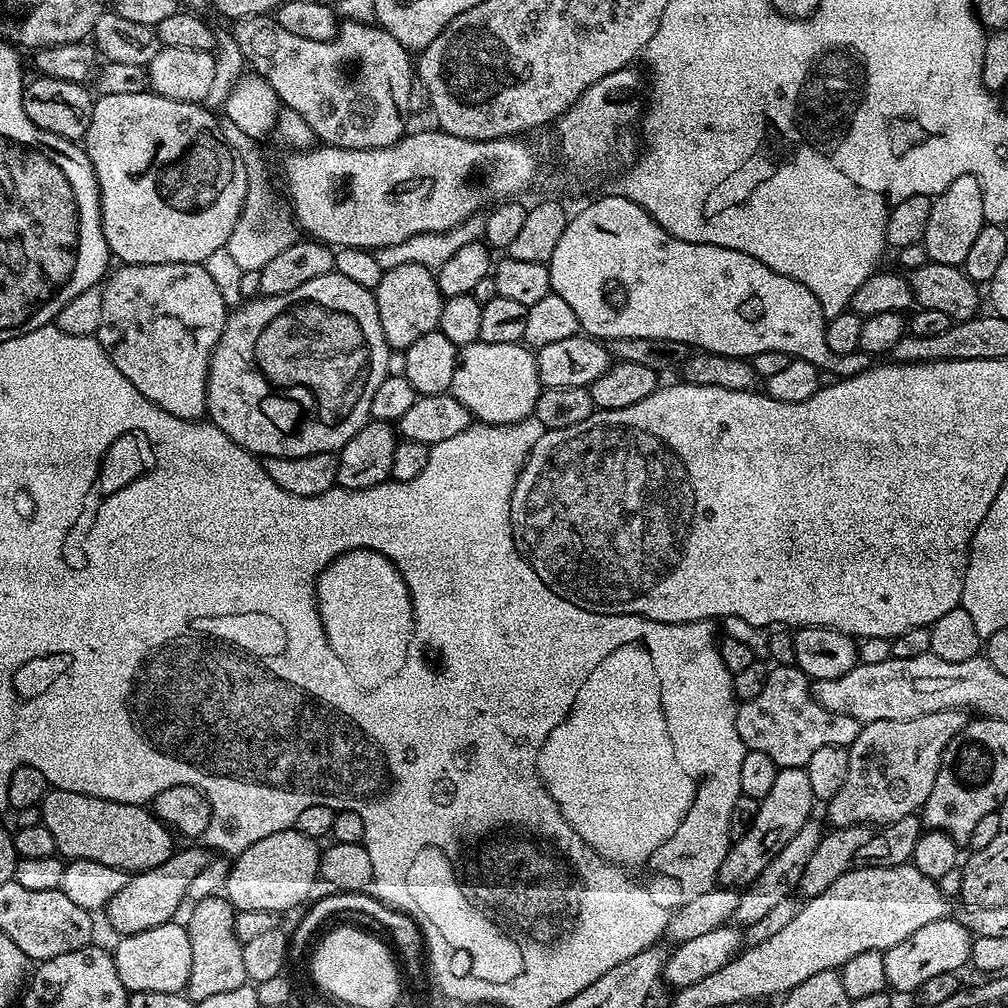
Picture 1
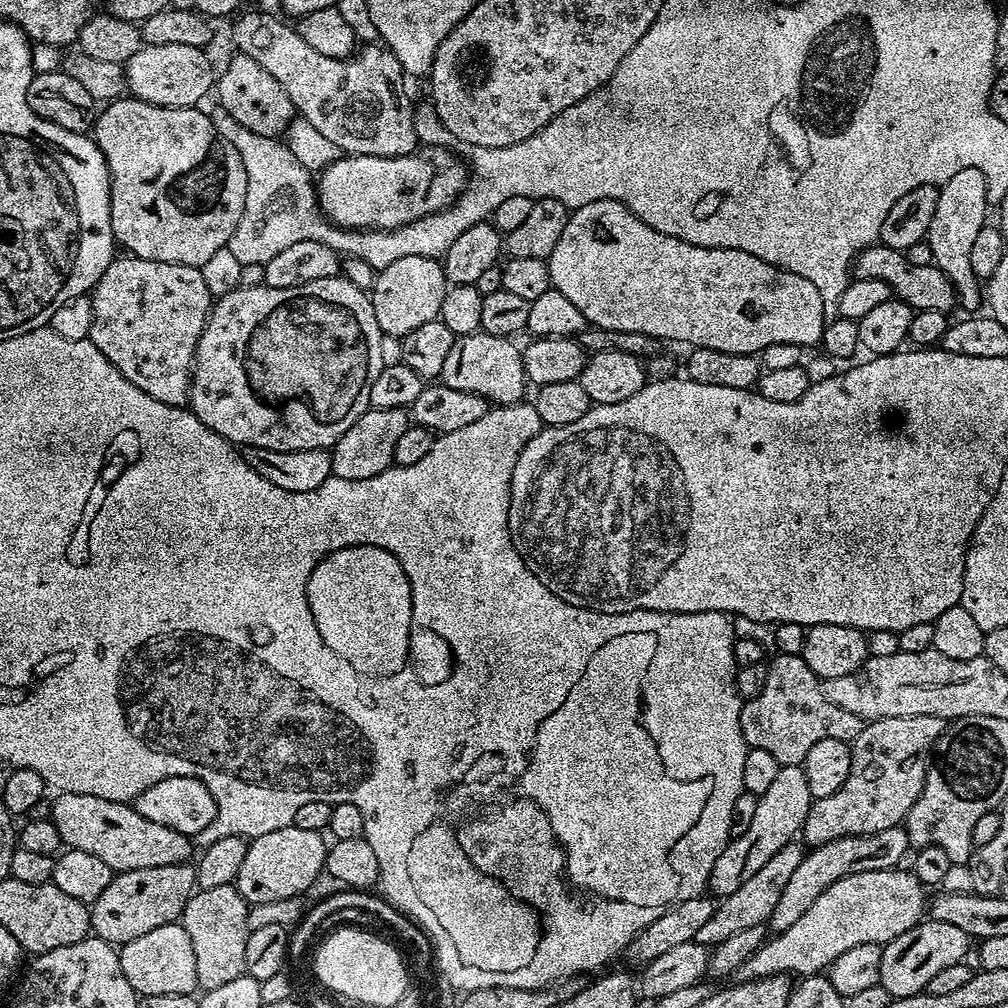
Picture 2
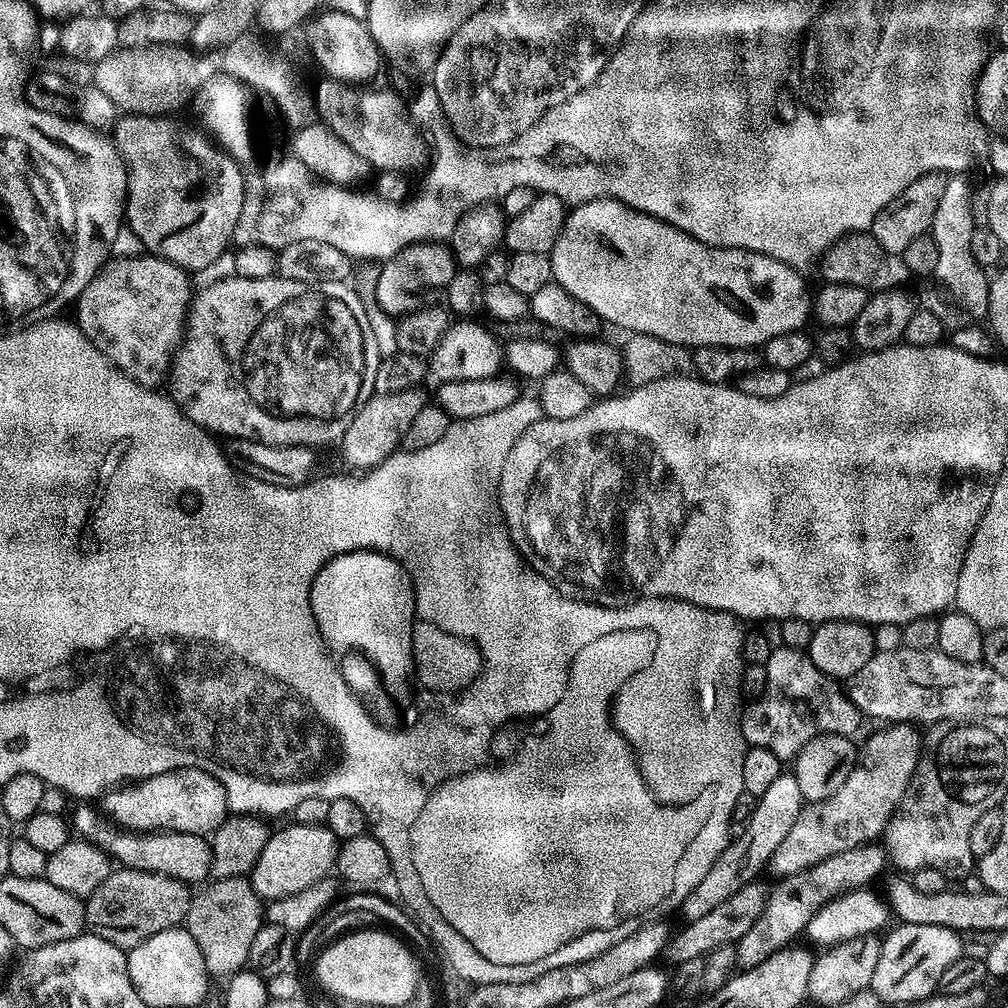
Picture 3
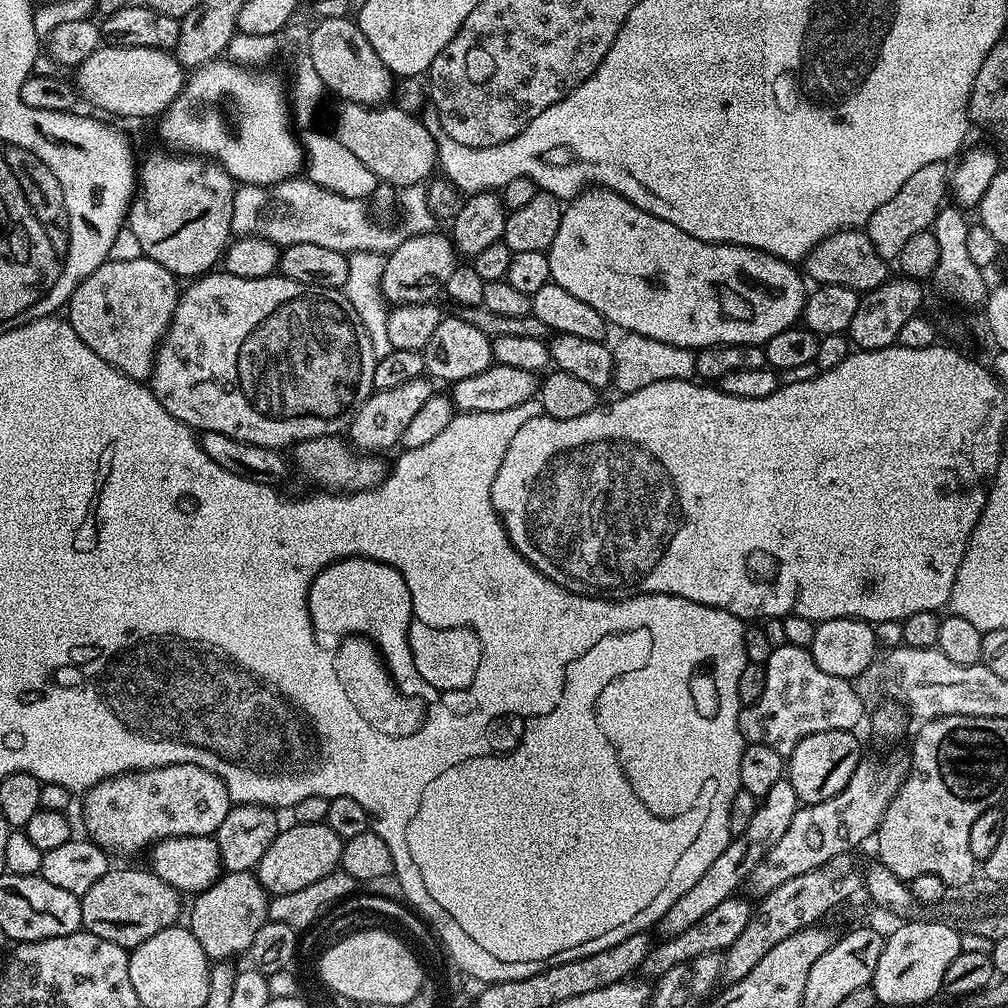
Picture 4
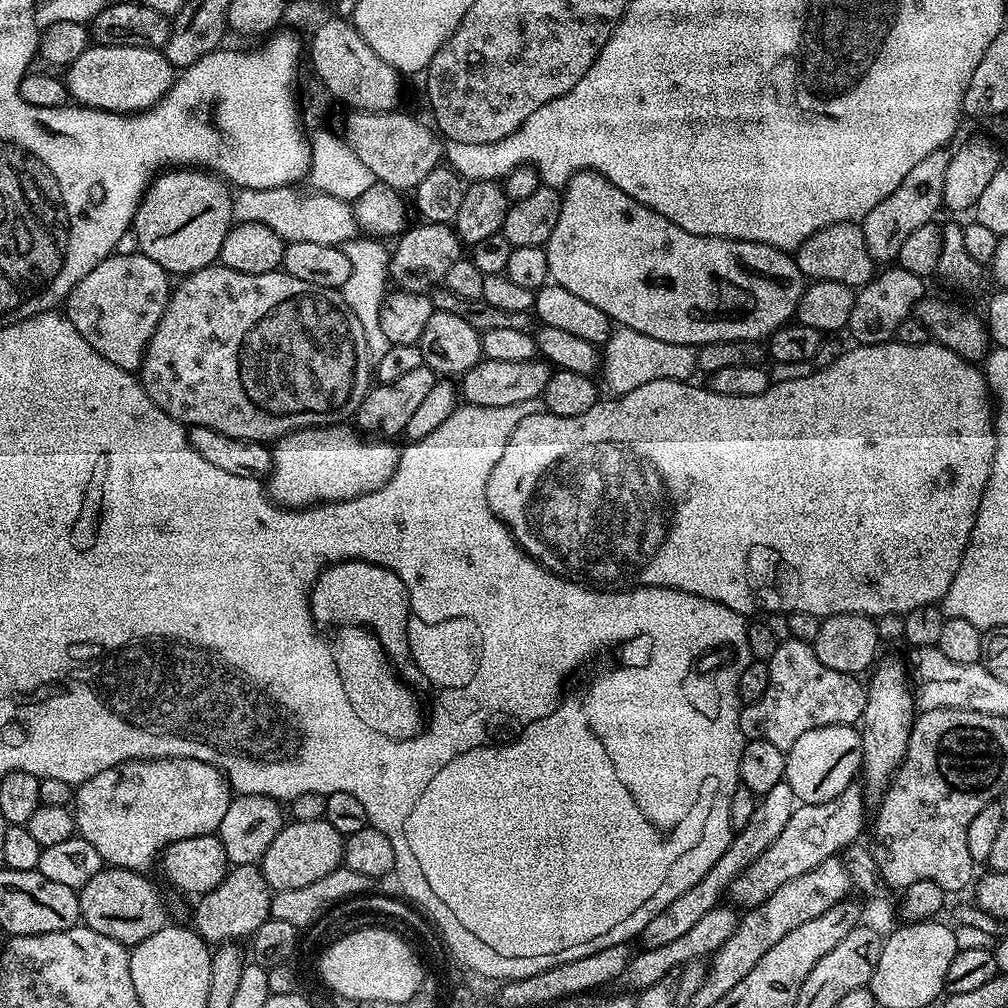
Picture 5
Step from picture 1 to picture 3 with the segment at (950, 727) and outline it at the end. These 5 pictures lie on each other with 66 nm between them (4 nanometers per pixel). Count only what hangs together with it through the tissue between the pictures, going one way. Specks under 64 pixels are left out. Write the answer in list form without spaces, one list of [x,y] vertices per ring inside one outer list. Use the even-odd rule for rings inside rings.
[[[889,723],[880,726],[858,748],[858,759],[850,778],[825,800],[805,803],[798,822],[772,855],[771,869],[778,870],[779,877],[789,876],[817,864],[842,850],[857,848],[863,844],[879,841],[885,828],[892,821],[900,803],[916,777],[922,751],[922,732],[919,727]]]

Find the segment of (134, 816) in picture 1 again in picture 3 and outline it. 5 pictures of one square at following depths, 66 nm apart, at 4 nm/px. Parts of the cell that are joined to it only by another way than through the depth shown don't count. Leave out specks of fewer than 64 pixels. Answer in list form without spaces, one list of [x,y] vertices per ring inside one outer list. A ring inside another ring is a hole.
[[[80,802],[75,806],[77,808],[73,807],[70,812],[70,824],[75,835],[77,832],[80,835],[77,837],[83,838],[89,844],[96,845],[117,865],[125,868],[137,868],[143,872],[157,872],[174,876],[189,886],[199,885],[209,879],[212,845],[198,833],[169,830],[148,830],[148,833],[144,833],[140,832],[141,830],[121,830],[109,823],[103,816],[104,821],[100,817],[100,814],[102,815],[101,809],[91,808],[93,806],[91,803]],[[199,880],[204,881],[199,882]]]

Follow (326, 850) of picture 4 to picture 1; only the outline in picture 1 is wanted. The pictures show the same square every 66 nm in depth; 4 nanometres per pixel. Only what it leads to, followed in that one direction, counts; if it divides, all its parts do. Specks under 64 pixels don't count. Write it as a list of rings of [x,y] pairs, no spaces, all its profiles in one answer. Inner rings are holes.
[[[295,827],[278,834],[270,834],[262,838],[262,842],[254,842],[254,846],[239,853],[231,861],[223,895],[237,912],[288,912],[291,908],[298,907],[311,894],[312,887],[318,884],[320,853],[317,841],[296,831]]]

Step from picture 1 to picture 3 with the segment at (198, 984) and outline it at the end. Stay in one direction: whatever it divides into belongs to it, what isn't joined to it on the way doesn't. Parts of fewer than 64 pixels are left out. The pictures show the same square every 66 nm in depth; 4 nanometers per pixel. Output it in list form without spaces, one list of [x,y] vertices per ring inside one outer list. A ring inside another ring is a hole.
[[[242,876],[212,880],[204,887],[192,897],[186,927],[194,942],[198,942],[198,950],[202,950],[209,977],[227,978],[247,965],[254,934],[265,923],[264,904],[252,889],[251,879]]]

